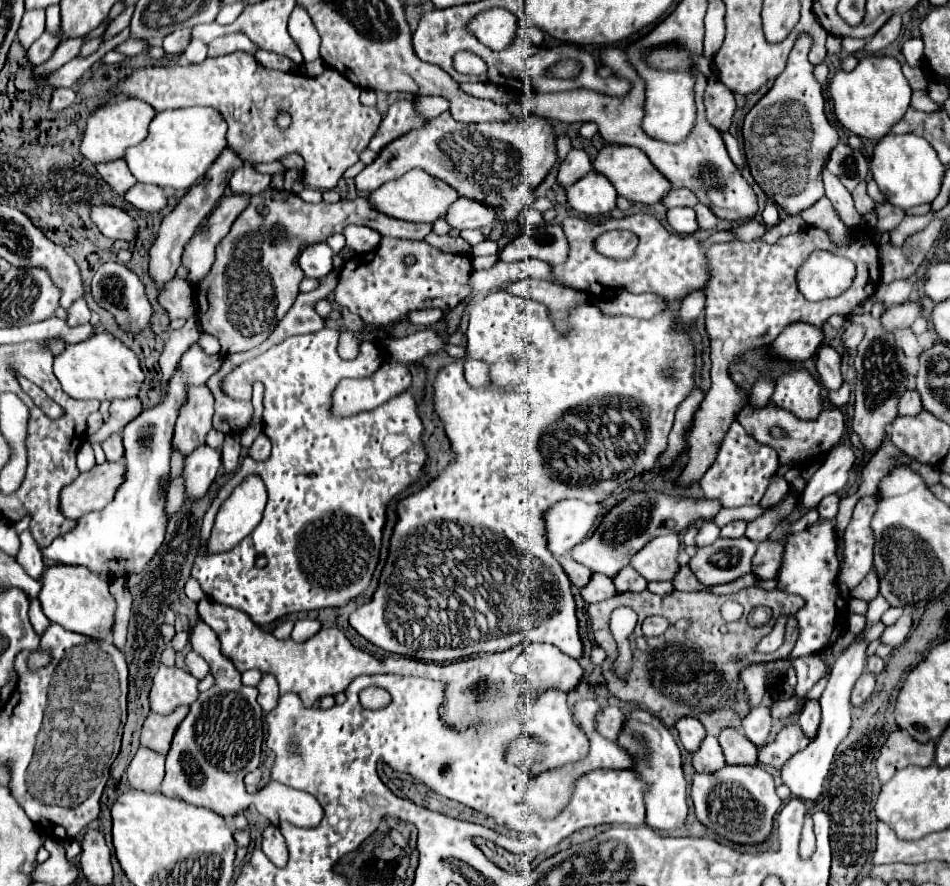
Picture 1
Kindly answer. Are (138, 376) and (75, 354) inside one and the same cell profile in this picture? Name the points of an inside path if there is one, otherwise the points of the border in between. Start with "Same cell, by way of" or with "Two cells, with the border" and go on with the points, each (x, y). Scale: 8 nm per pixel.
Same cell, by way of (121, 373)

